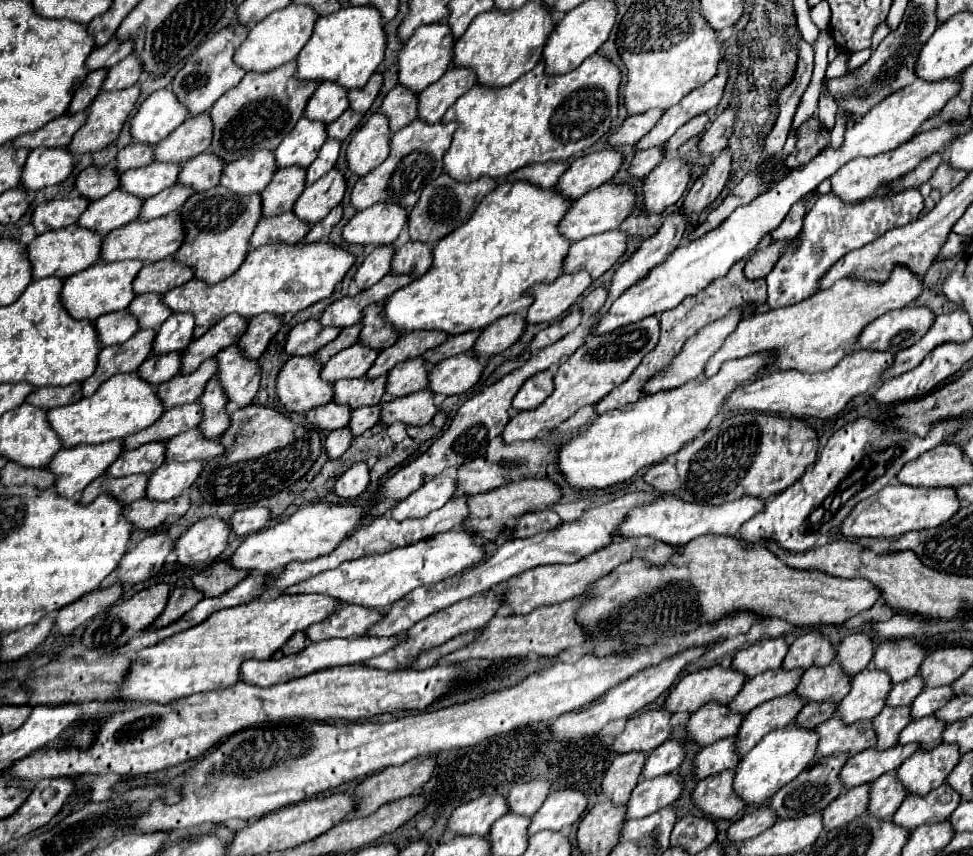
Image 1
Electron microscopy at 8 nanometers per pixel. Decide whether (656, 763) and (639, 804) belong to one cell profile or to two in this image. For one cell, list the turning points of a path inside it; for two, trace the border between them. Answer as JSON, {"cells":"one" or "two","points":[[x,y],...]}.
{"cells":"two","points":[[640,779],[648,780],[651,778],[657,778],[657,776],[664,776],[665,774],[677,772]]}

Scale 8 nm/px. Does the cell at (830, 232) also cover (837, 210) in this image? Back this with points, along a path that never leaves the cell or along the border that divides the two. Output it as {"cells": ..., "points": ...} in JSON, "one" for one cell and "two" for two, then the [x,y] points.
{"cells":"one","points":[[837,222]]}

